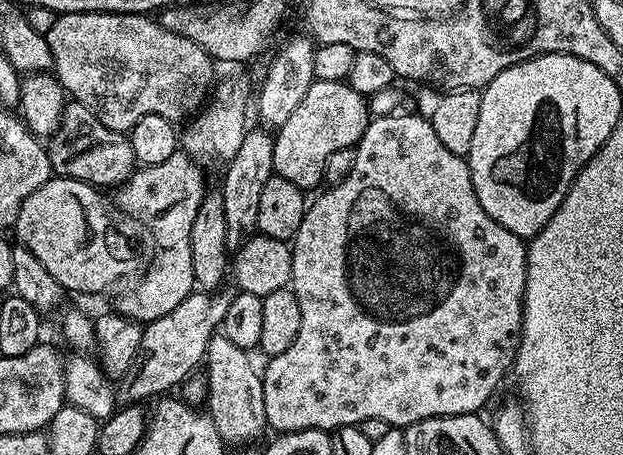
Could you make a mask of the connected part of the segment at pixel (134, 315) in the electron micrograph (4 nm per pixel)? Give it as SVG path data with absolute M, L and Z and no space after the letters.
M179 150L172 154L172 158L168 158L168 162L135 167L127 180L117 186L117 207L125 212L131 221L143 220L150 227L150 232L154 235L155 248L154 257L146 268L146 277L135 286L134 292L120 297L116 304L117 311L122 315L139 322L164 318L168 310L176 310L176 306L180 306L180 302L184 302L184 298L188 298L190 293L195 291L196 285L192 274L192 221L196 218L196 210L200 210L200 202L208 191L206 176L202 173L201 166L203 165L193 156Z

